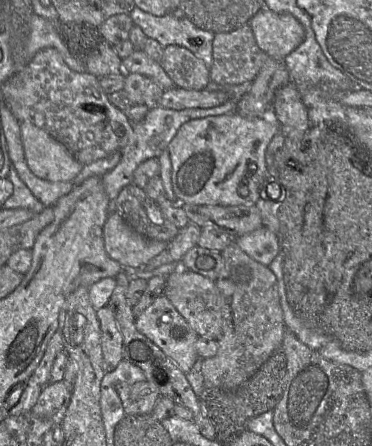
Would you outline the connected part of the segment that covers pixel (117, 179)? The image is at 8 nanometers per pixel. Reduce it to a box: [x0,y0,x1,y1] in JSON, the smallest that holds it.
[103,100,238,202]

